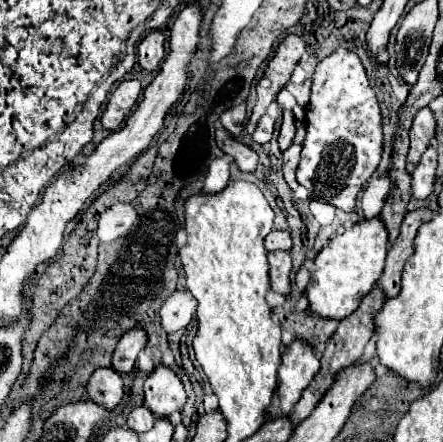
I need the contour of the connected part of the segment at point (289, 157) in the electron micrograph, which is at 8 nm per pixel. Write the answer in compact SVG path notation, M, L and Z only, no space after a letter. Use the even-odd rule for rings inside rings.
M293 144L289 150L283 152L283 174L285 174L285 182L289 184L291 190L297 190L297 180L295 180L295 168L299 164L299 152L301 152L301 146Z

